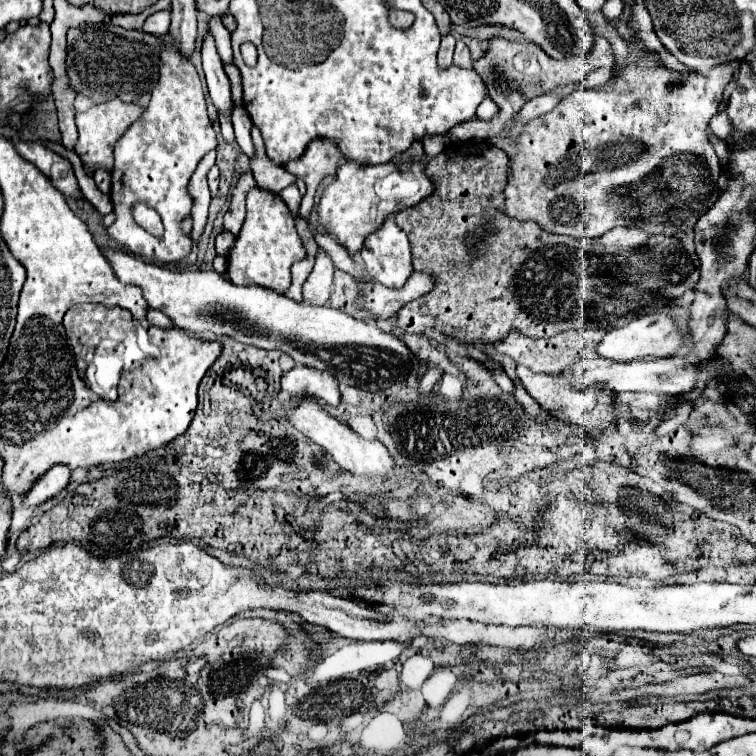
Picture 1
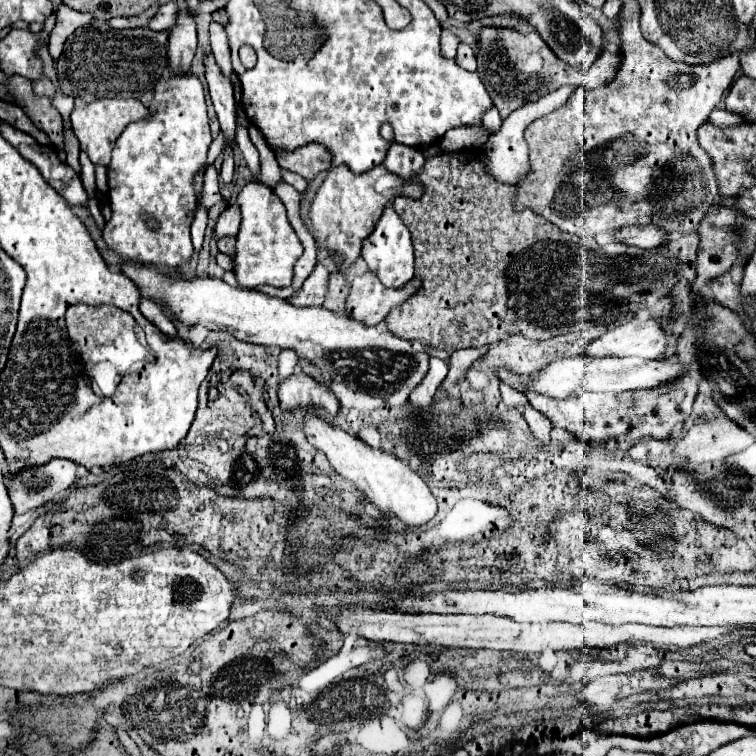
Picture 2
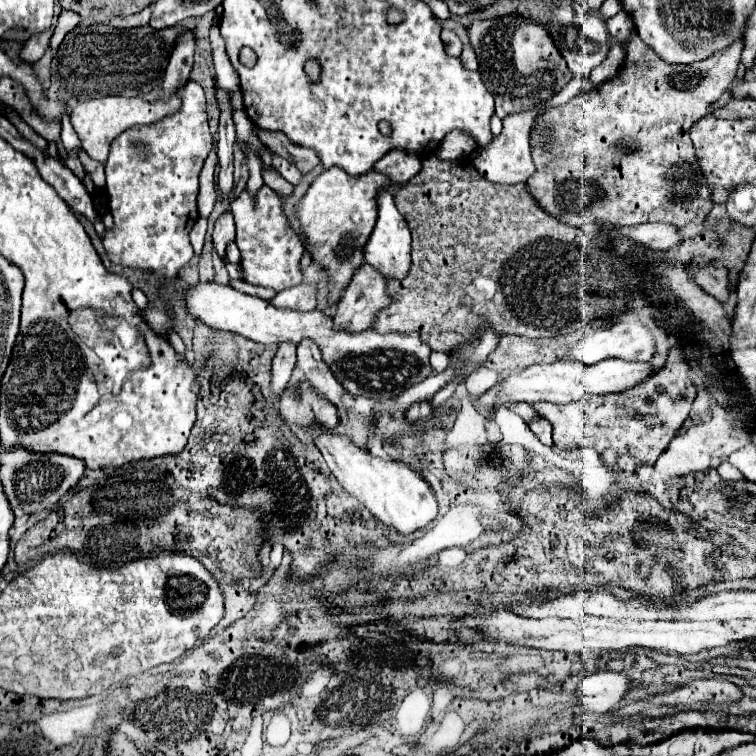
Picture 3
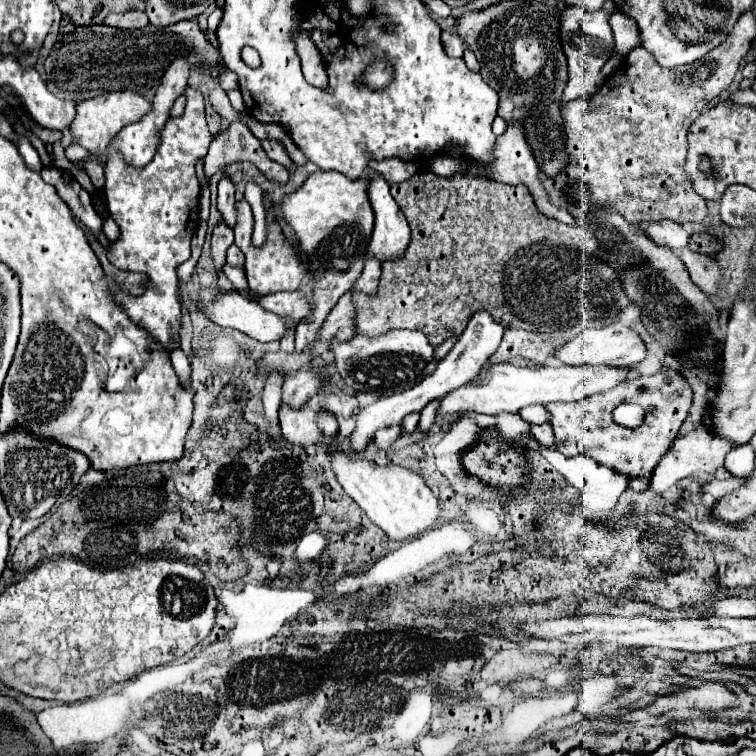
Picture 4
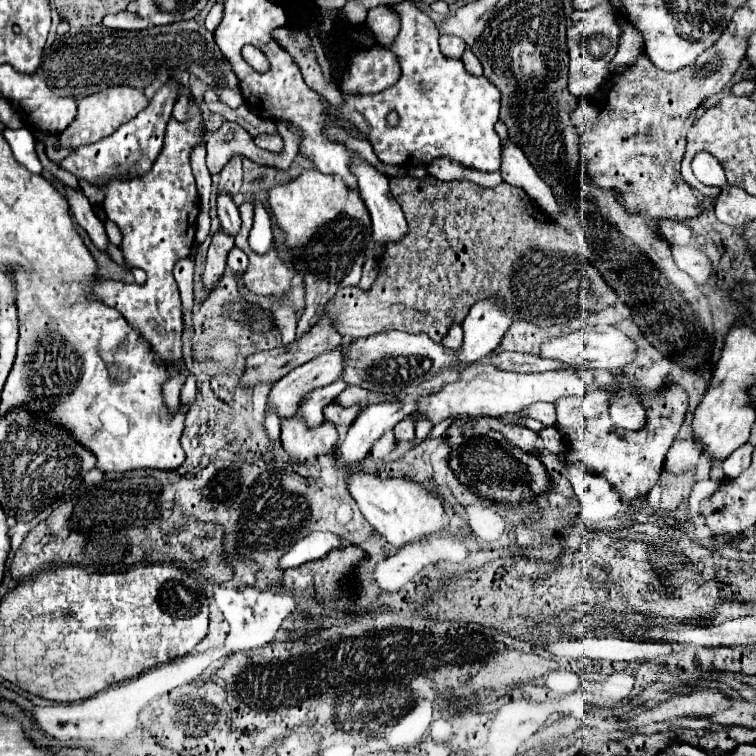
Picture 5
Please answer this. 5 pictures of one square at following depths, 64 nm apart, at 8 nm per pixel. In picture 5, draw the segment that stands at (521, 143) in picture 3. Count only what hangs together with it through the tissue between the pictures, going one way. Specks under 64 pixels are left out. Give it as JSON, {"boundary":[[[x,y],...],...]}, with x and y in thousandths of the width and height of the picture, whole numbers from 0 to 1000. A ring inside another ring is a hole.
{"boundary":[[[672,190],[664,201],[664,235],[667,241],[693,249],[696,257],[704,262],[704,267],[722,283],[733,283],[738,278],[738,270],[728,254],[728,249],[720,243],[720,238],[709,230],[709,225],[701,220],[698,209],[693,206],[693,201],[680,193]]]}

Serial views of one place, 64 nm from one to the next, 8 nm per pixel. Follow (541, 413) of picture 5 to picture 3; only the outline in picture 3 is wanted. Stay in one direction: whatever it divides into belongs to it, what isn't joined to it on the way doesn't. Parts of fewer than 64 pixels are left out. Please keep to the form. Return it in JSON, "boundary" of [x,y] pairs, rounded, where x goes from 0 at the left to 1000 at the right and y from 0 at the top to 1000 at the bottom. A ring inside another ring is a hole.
{"boundary":[[[677,534],[677,537],[672,537],[672,540],[675,540],[677,545],[683,545],[683,548],[688,548],[696,558],[712,553],[712,545],[709,545],[701,534]]]}

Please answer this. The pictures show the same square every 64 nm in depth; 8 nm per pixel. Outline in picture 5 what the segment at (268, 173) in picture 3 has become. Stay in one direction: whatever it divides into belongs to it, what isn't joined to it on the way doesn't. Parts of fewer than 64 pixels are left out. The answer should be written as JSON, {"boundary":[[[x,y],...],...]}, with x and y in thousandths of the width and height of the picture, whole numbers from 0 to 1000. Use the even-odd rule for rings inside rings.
{"boundary":[[[296,161],[286,175],[272,177],[272,217],[278,230],[288,230],[294,220],[307,206],[325,206],[341,217],[357,217],[365,222],[378,225],[389,206],[397,201],[399,175],[392,169],[384,183],[376,183],[376,198],[373,201],[354,201],[347,196],[339,196],[333,188],[333,180],[312,161]]]}

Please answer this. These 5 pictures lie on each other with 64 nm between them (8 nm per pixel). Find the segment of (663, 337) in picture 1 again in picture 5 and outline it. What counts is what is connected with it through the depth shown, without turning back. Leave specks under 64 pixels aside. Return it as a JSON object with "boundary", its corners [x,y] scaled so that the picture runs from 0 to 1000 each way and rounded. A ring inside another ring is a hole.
{"boundary":[[[788,431],[788,434],[770,434],[765,439],[738,444],[738,447],[725,447],[717,455],[717,471],[720,474],[733,474],[741,479],[749,479],[762,487],[791,487],[791,489],[807,489],[815,492],[820,489],[828,479],[839,474],[841,455],[817,434],[812,431]]]}

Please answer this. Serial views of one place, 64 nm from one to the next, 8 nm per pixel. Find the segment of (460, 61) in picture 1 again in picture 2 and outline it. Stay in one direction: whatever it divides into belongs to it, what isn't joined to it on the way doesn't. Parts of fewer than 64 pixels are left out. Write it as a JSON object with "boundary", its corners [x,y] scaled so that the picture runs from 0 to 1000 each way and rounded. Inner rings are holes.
{"boundary":[[[619,58],[606,61],[606,71],[603,71],[601,79],[606,82],[606,87],[611,87],[622,95],[630,95],[630,74],[627,74],[627,66]]]}

